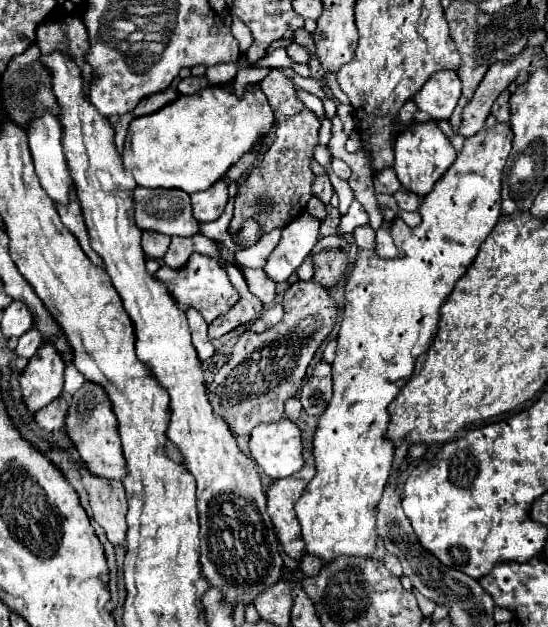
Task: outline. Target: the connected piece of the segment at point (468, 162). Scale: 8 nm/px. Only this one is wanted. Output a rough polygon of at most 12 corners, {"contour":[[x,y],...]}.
{"contour":[[512,128],[466,138],[400,256],[358,250],[296,502],[306,552],[372,556],[388,404],[502,216]]}

